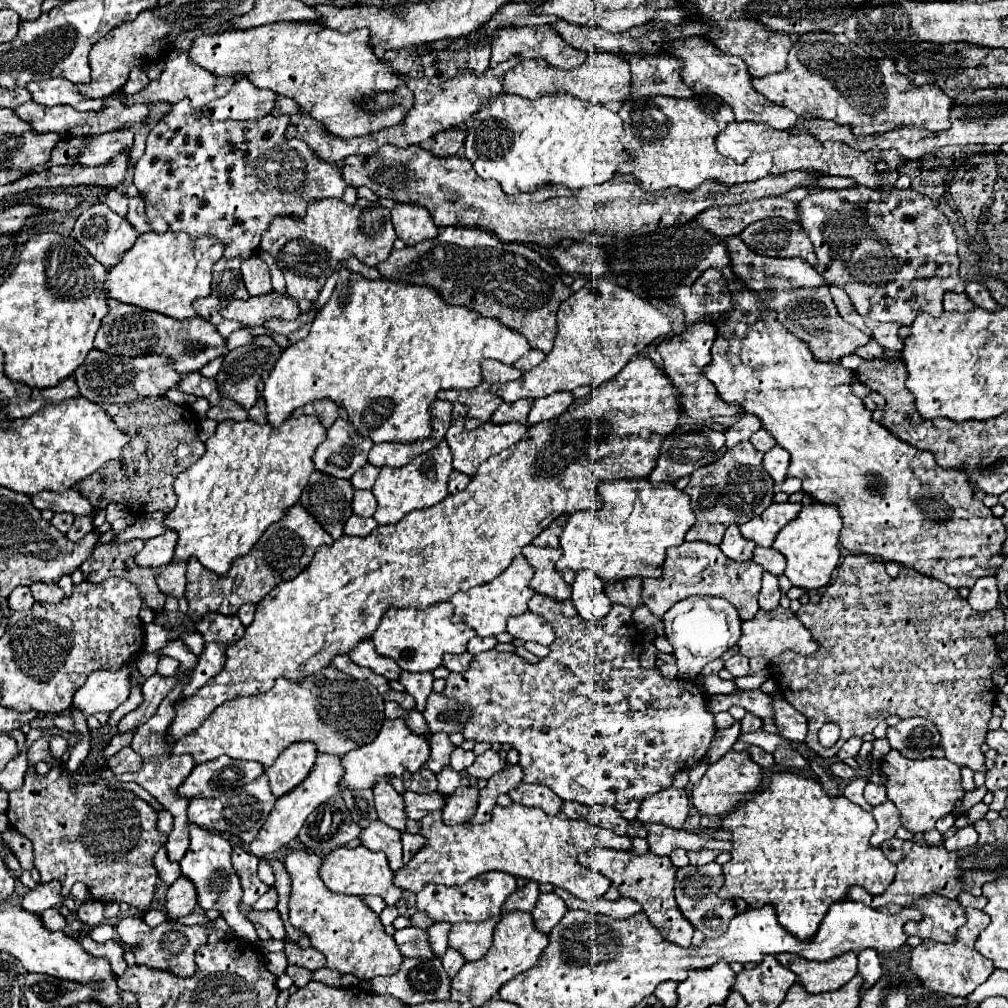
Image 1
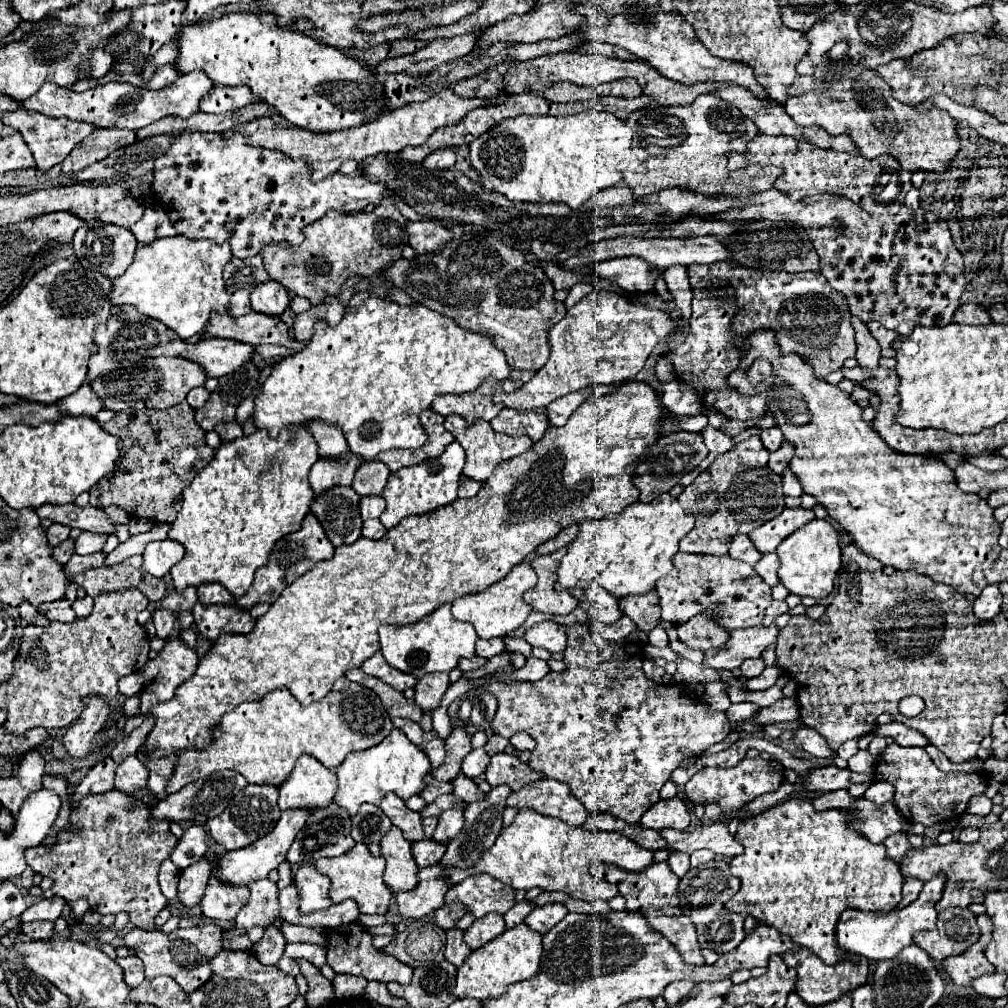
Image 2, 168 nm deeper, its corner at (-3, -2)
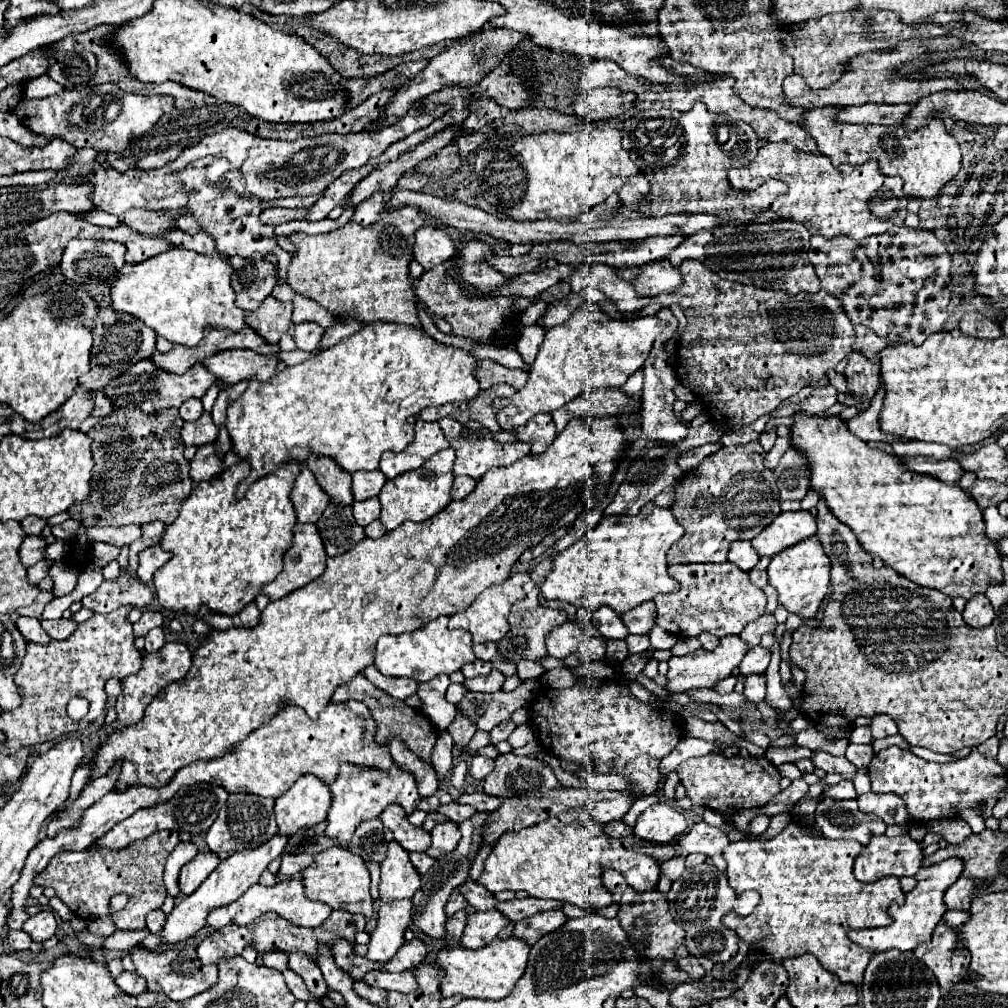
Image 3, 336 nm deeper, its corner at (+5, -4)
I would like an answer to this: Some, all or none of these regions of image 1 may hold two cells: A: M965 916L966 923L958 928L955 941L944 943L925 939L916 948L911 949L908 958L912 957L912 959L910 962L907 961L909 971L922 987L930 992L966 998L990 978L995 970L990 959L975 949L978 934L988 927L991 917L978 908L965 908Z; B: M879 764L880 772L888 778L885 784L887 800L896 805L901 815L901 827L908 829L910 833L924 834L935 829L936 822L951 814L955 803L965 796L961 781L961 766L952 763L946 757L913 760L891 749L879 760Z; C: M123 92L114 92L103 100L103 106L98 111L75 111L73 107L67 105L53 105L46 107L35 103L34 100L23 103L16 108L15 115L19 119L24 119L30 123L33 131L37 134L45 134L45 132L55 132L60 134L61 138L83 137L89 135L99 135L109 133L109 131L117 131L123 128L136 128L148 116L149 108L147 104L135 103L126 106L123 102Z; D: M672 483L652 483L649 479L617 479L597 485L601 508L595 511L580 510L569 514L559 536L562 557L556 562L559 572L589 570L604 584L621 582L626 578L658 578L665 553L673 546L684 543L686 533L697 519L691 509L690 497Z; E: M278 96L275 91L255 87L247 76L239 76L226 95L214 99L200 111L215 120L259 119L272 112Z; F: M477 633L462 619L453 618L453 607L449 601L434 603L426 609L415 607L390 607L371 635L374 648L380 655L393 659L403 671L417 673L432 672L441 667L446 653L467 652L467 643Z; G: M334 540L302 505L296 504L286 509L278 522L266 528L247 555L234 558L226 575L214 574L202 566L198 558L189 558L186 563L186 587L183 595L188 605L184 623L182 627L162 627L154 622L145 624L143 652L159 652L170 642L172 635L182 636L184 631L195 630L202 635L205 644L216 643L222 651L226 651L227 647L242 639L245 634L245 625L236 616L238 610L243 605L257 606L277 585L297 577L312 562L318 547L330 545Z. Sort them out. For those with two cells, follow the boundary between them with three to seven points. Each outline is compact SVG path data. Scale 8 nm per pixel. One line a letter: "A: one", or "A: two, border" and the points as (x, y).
A: one
B: one
C: one
D: one
E: one
F: one
G: two, border (235, 615), (210, 611), (198, 620), (197, 629)

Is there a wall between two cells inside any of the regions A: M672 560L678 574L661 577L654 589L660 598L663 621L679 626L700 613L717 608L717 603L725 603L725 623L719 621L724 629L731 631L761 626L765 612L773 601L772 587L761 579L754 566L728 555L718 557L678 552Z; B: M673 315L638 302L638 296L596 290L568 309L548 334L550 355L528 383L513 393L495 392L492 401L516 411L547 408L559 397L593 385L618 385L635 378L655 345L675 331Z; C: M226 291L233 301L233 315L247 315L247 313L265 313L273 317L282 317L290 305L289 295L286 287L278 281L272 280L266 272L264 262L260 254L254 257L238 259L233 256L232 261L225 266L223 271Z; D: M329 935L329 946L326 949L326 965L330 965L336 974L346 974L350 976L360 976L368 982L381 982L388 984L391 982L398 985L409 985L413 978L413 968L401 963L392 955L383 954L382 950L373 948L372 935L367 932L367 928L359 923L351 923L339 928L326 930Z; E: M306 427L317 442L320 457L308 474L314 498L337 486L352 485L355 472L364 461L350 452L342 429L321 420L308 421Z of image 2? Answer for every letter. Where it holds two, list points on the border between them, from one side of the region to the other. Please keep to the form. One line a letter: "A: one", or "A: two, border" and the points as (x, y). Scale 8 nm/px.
A: one
B: one
C: two, border (272, 280), (263, 281), (250, 293), (249, 302), (252, 311)
D: one
E: two, border (350, 452), (338, 458), (320, 458)

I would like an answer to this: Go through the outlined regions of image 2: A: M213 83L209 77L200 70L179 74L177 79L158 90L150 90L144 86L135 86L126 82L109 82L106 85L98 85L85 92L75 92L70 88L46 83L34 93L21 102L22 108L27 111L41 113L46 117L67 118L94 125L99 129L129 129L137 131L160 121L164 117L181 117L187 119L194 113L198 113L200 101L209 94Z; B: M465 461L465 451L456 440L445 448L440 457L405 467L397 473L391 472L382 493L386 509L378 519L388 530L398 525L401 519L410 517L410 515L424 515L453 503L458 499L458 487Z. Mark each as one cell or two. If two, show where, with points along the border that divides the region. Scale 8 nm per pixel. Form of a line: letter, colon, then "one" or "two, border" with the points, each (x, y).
A: one
B: one

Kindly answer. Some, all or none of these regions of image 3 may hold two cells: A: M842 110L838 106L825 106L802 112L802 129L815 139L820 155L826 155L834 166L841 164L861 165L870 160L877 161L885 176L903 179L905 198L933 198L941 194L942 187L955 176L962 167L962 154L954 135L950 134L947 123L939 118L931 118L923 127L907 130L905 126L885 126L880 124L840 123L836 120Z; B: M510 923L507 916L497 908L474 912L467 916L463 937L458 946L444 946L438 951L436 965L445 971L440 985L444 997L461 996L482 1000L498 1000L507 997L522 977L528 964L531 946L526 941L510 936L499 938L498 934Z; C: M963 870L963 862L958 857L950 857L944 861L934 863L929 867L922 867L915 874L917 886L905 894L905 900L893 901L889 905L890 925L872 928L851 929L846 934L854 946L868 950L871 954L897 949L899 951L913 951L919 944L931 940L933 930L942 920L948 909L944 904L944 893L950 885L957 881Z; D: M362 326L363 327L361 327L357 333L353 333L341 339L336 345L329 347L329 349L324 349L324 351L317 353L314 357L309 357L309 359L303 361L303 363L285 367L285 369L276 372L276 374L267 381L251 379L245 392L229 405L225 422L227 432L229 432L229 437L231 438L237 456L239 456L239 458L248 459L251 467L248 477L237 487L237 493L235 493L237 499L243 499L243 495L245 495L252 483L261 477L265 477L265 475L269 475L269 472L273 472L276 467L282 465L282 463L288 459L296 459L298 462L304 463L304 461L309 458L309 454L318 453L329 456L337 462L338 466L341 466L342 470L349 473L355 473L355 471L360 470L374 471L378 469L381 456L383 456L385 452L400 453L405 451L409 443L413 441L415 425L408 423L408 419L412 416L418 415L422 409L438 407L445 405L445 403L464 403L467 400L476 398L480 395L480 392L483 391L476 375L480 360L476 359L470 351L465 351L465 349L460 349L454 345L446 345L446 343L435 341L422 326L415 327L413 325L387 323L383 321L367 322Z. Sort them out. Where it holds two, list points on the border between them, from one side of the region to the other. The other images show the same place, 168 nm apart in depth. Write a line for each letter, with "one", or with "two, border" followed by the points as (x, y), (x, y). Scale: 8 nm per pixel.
A: one
B: two, border (497, 935), (491, 942), (480, 948), (474, 949), (459, 945)
C: one
D: one

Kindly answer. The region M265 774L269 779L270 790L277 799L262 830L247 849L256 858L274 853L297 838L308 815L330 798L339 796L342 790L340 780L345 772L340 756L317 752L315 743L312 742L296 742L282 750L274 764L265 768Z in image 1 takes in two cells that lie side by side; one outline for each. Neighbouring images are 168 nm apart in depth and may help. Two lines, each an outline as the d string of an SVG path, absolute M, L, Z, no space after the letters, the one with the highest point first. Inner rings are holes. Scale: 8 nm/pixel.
M291 743L286 750L282 750L274 764L265 768L269 779L269 787L274 797L282 797L293 791L299 783L313 770L317 754L315 743Z
M317 752L313 770L310 770L306 779L299 783L293 791L277 797L274 808L266 818L262 830L250 842L248 852L255 855L256 858L261 858L288 846L293 839L297 838L302 826L305 825L306 818L312 811L315 811L322 803L327 803L330 798L339 796L342 790L340 780L343 775L345 772L340 756Z

